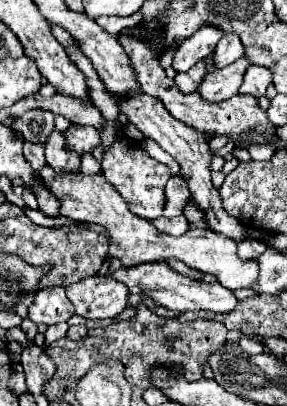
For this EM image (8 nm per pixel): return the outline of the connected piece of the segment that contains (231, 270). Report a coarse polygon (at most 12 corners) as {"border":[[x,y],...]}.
{"border":[[102,174],[40,178],[60,214],[96,222],[124,268],[178,258],[230,290],[258,282],[236,240],[190,228],[162,234]]}

